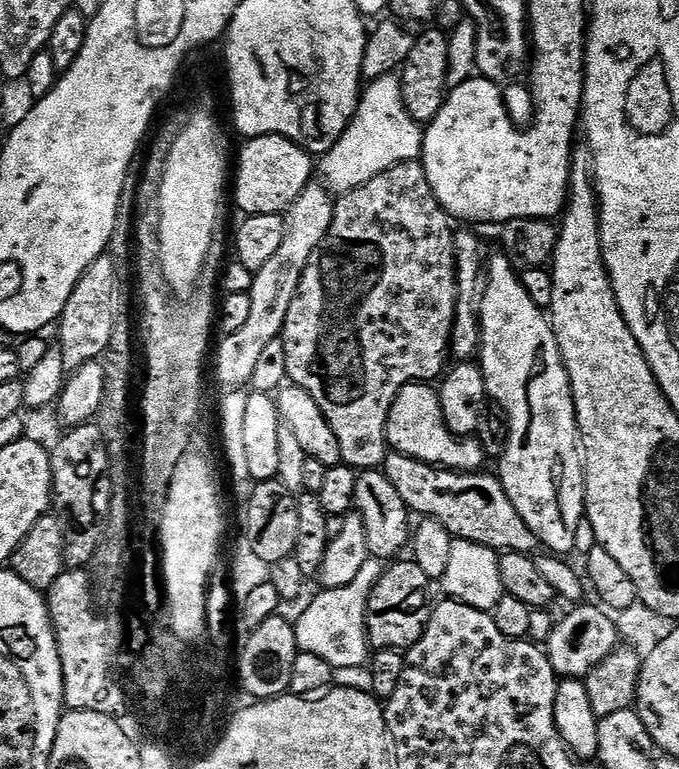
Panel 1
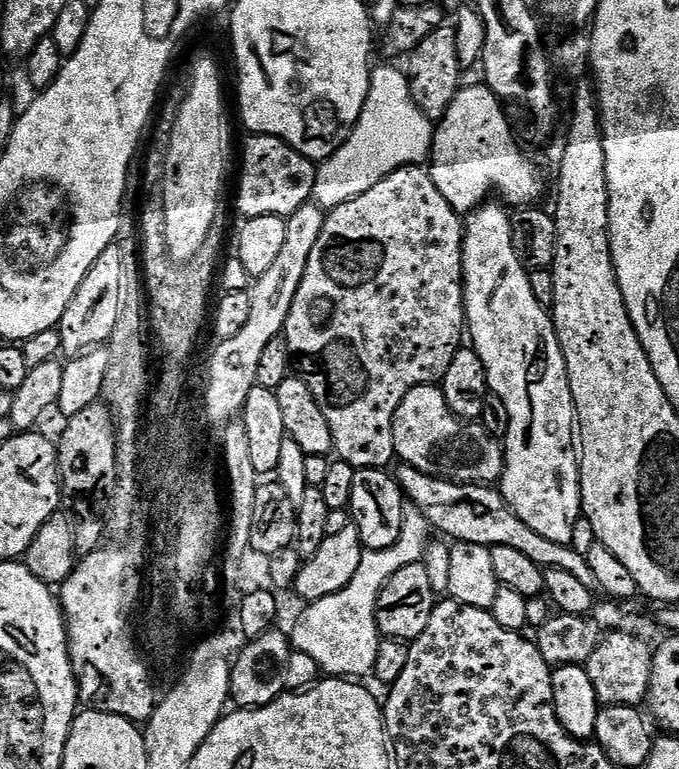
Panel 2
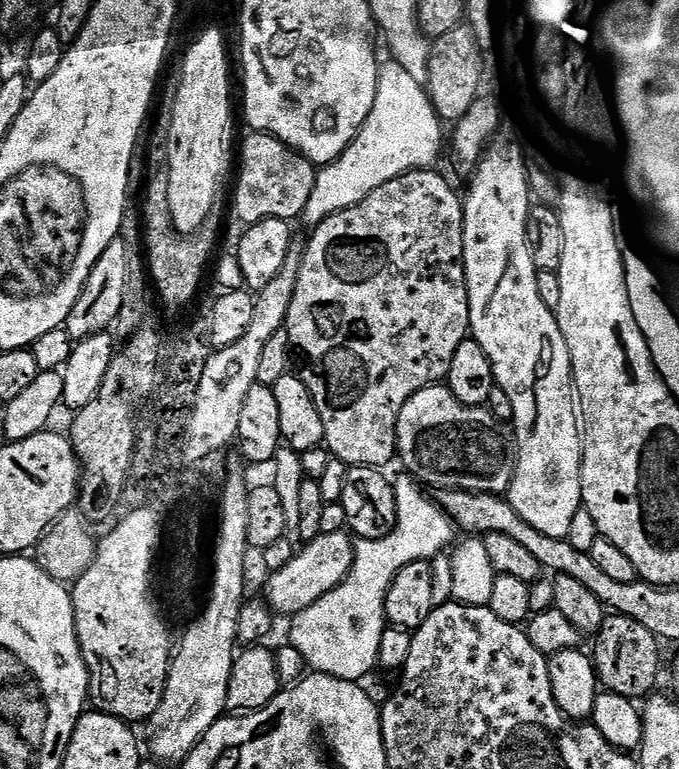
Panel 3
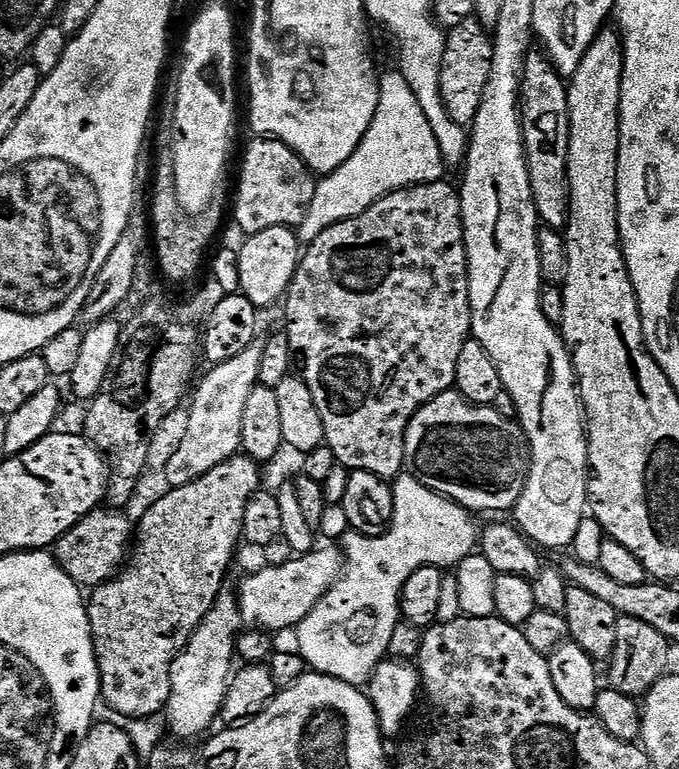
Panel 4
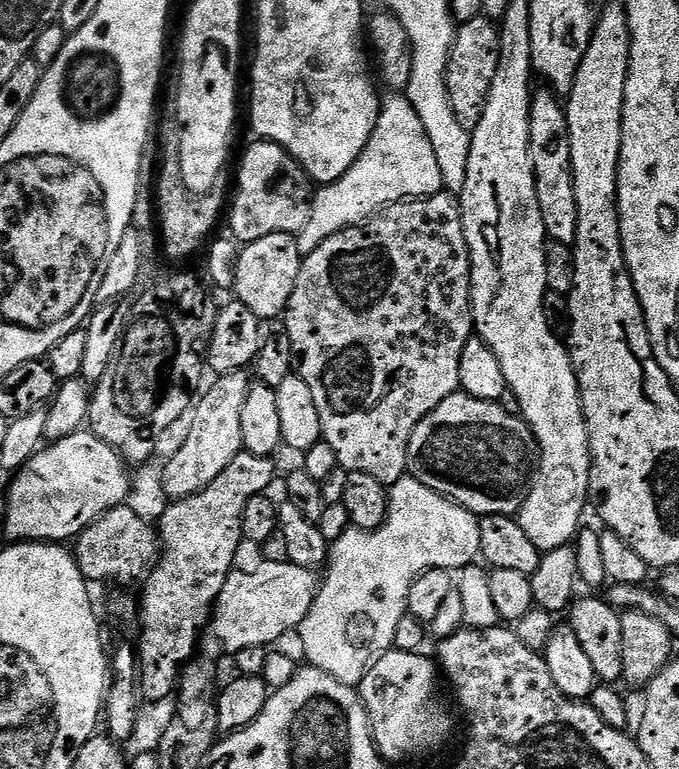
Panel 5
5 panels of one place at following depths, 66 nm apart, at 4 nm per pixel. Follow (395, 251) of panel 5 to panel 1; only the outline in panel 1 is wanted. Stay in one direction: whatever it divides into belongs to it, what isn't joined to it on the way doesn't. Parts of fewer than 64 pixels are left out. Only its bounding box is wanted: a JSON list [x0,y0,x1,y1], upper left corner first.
[282,162,458,470]

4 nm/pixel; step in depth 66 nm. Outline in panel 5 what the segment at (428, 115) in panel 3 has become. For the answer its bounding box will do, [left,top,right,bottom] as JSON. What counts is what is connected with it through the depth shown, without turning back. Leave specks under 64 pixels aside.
[296,94,444,253]

